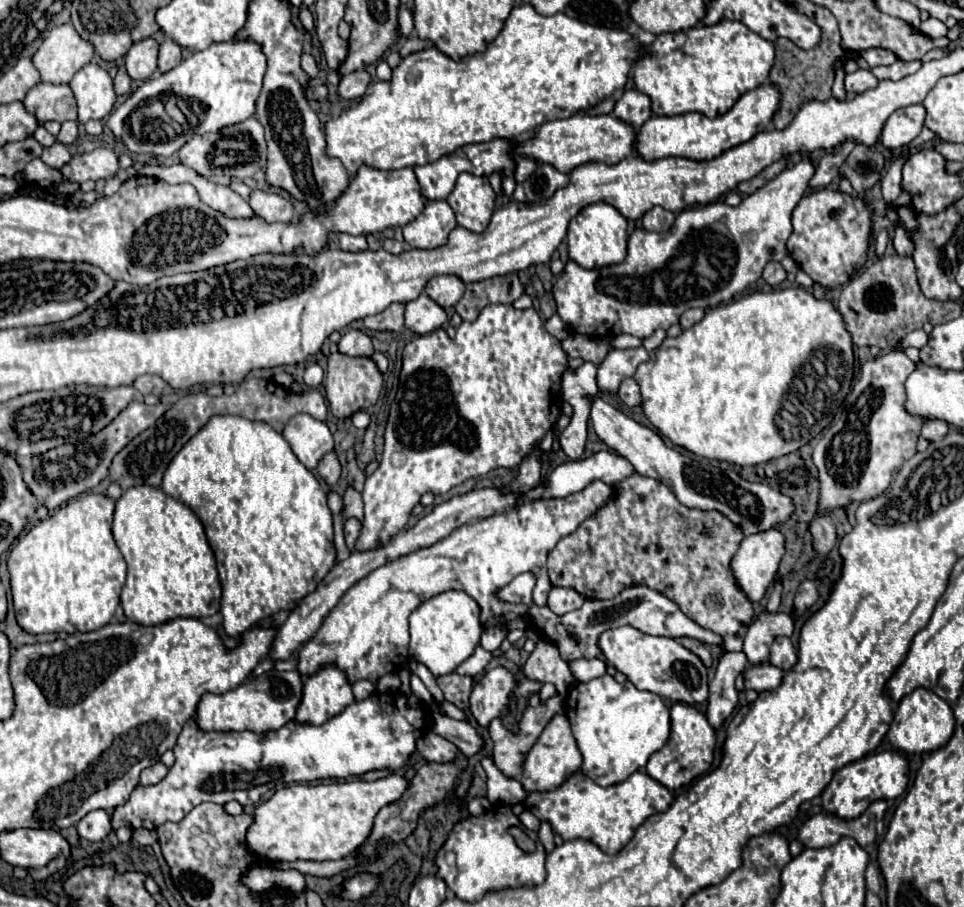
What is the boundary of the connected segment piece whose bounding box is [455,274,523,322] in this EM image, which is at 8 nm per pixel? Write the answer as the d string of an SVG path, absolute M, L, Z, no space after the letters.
M505 274L505 276L473 282L473 284L467 284L463 298L455 306L455 312L463 320L473 322L487 304L513 302L521 296L521 292L523 292L523 286L517 274Z

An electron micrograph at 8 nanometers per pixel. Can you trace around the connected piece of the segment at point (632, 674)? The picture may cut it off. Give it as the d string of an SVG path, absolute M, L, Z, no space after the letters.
M621 626L617 630L603 632L599 638L599 648L603 650L607 662L623 672L639 690L649 690L671 702L701 704L707 700L705 664L673 638L649 636L633 626Z

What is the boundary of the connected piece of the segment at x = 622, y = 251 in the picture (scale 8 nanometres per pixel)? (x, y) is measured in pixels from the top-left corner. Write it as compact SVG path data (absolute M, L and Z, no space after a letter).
M605 202L589 204L571 220L567 230L567 246L569 246L569 258L583 268L619 264L625 260L627 254L627 220L611 204Z

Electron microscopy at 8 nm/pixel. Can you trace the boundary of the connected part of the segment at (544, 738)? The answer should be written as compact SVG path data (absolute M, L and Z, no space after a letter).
M557 714L541 732L537 744L531 748L525 760L525 770L521 776L521 786L525 792L547 792L559 788L571 774L575 774L581 768L581 752L575 744L575 738L571 734L571 726L565 714Z

